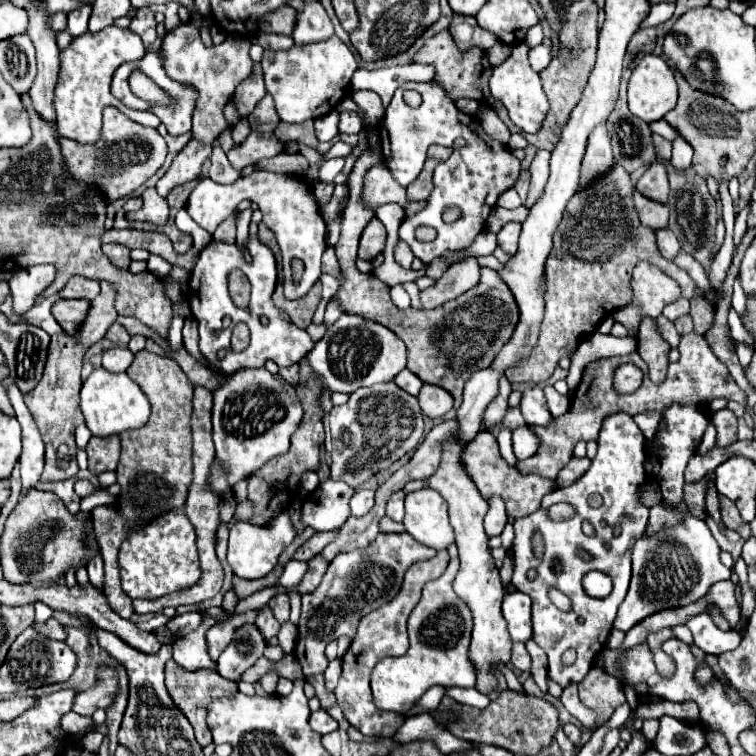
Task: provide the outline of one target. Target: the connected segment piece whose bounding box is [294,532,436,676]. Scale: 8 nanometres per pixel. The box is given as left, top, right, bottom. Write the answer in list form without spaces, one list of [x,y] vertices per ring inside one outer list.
[[[378,534],[378,538],[364,550],[340,552],[328,566],[320,586],[302,596],[302,614],[298,620],[298,644],[294,656],[298,658],[304,676],[322,674],[328,666],[324,648],[330,640],[340,638],[342,634],[354,636],[358,620],[376,610],[376,606],[392,600],[400,586],[404,572],[420,562],[436,556],[434,548],[418,544],[410,534]]]

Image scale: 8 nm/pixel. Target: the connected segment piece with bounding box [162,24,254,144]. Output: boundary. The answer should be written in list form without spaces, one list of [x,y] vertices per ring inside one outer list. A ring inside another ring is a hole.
[[[180,24],[178,28],[170,30],[162,40],[164,68],[168,70],[168,76],[178,82],[190,82],[192,86],[196,86],[196,90],[200,90],[200,102],[196,104],[196,110],[192,116],[192,130],[190,130],[192,140],[198,140],[202,144],[212,144],[212,140],[228,128],[222,108],[232,98],[236,86],[244,78],[248,78],[248,74],[252,74],[254,62],[248,54],[250,46],[252,46],[250,38],[230,34],[220,46],[206,48],[194,24]]]

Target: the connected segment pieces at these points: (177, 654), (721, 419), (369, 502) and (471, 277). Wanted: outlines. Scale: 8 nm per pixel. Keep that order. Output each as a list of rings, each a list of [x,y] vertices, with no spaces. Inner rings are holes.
[[[203,614],[202,618],[202,626],[198,632],[191,632],[186,636],[178,637],[172,645],[173,660],[180,662],[180,666],[186,670],[194,671],[203,668],[217,670],[217,663],[212,661],[208,655],[204,641],[206,641],[207,630],[218,621],[206,616],[206,614]]]
[[[722,408],[718,412],[714,412],[712,416],[712,424],[716,426],[716,446],[730,446],[732,442],[736,442],[736,432],[738,432],[738,424],[736,424],[736,416],[732,410]]]
[[[358,490],[350,498],[350,510],[352,510],[352,516],[356,516],[356,518],[366,516],[372,510],[372,506],[374,506],[374,492],[372,490]]]
[[[464,258],[456,264],[452,264],[442,278],[436,280],[436,284],[432,284],[430,288],[420,292],[420,304],[422,308],[436,308],[440,306],[440,302],[448,302],[460,294],[464,294],[466,290],[470,290],[472,286],[476,286],[480,278],[480,266],[474,258]]]

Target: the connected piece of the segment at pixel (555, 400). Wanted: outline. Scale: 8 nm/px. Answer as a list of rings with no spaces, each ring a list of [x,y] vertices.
[[[544,386],[544,394],[546,394],[546,400],[548,400],[548,410],[554,418],[562,416],[564,412],[568,412],[568,406],[570,406],[570,400],[568,396],[562,396],[554,390],[554,386]]]

